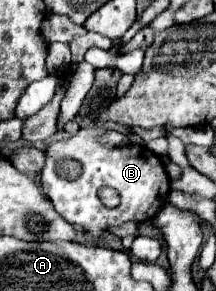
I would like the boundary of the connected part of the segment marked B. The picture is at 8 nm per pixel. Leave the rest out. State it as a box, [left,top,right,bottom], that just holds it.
[40,124,170,238]

